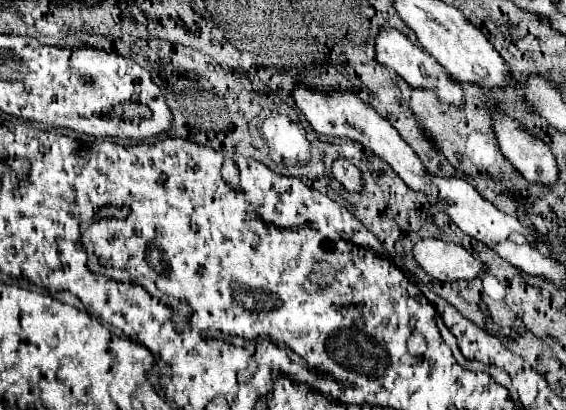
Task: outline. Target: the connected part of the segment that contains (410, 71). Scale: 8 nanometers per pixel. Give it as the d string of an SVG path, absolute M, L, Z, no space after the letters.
M380 27L380 33L376 37L376 61L380 65L384 65L386 69L398 73L412 87L430 87L430 89L434 89L442 103L452 103L452 105L462 105L464 103L464 91L448 79L448 73L444 71L444 67L440 67L436 63L436 59L430 57L426 51L422 51L420 47L410 43L408 37L402 35L398 29Z

